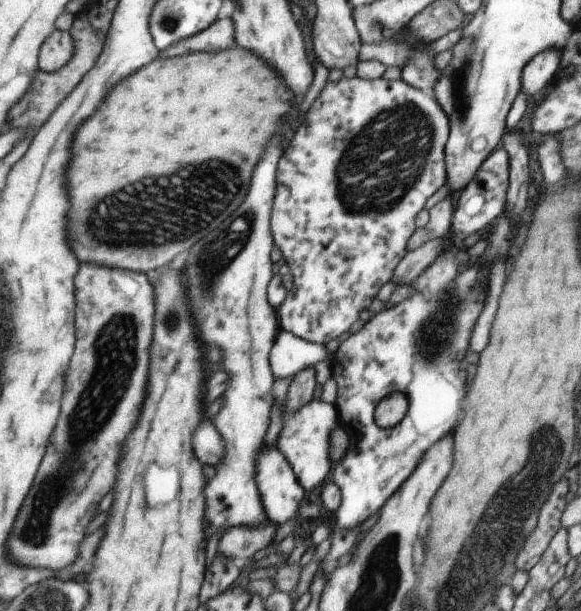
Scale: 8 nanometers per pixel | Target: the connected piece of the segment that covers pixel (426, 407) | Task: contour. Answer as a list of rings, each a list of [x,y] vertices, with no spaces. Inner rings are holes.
[[[497,149],[489,153],[488,159],[480,165],[477,175],[472,181],[454,198],[454,209],[451,215],[451,235],[447,238],[445,250],[410,283],[413,292],[400,303],[393,304],[392,308],[374,311],[372,317],[358,330],[339,343],[340,349],[332,357],[331,364],[333,374],[330,377],[335,383],[337,392],[334,403],[337,405],[341,416],[339,423],[348,435],[348,447],[345,454],[334,466],[330,482],[334,482],[339,489],[341,500],[333,513],[336,521],[334,529],[356,529],[365,519],[376,514],[385,505],[398,485],[404,483],[404,479],[414,471],[418,459],[422,453],[438,441],[444,433],[452,429],[456,419],[460,417],[460,401],[464,397],[462,385],[464,385],[464,367],[462,367],[462,355],[468,347],[468,335],[474,327],[474,321],[482,309],[482,283],[476,275],[476,263],[468,258],[467,249],[459,249],[461,241],[470,233],[482,229],[494,219],[502,216],[506,207],[506,193],[509,189],[509,154],[506,149]],[[468,260],[468,270],[458,273],[456,267],[459,263]],[[388,389],[400,389],[408,391],[410,395],[410,419],[406,419],[404,427],[398,429],[398,435],[410,443],[416,437],[416,445],[400,445],[396,443],[396,426],[390,429],[377,427],[373,420],[373,411],[376,404],[383,398],[382,395]]]

